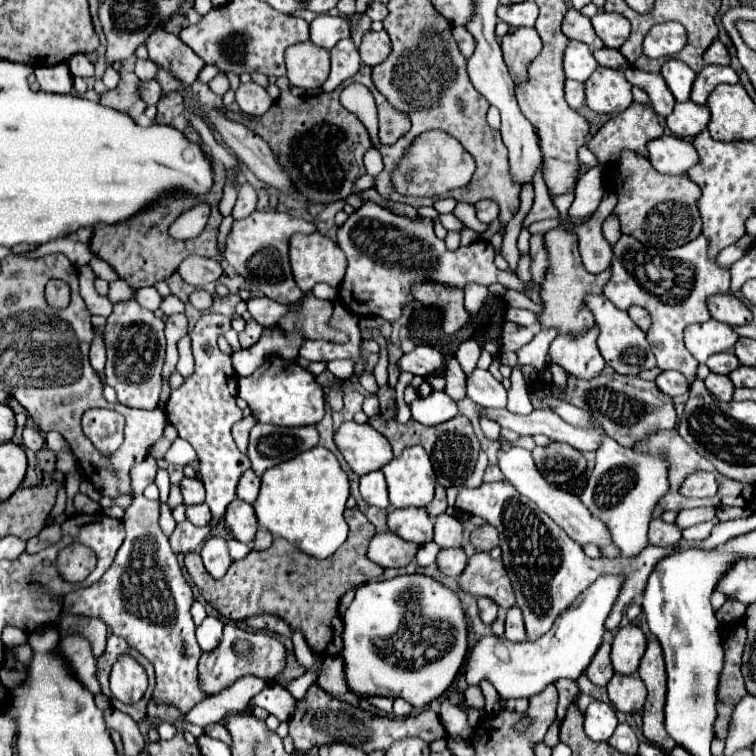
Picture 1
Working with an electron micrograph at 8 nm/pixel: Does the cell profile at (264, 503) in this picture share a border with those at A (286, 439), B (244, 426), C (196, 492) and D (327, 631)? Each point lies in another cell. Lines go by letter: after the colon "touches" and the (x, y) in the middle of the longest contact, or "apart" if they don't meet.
A: touches (288, 459)
B: apart
C: apart
D: touches (312, 556)

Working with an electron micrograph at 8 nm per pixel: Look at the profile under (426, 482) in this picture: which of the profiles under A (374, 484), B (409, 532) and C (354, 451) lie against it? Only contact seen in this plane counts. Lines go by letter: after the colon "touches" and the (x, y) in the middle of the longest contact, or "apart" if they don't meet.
A: touches (386, 488)
B: touches (407, 507)
C: touches (387, 463)

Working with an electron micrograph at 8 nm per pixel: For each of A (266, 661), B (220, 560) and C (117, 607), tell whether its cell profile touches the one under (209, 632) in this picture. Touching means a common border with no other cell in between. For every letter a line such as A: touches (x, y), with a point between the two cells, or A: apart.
A: touches (218, 643)
B: apart
C: touches (197, 640)

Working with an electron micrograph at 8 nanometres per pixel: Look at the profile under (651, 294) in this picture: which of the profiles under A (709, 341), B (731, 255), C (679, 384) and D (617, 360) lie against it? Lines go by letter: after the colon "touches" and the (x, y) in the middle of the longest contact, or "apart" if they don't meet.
A: touches (685, 344)
B: touches (720, 266)
C: touches (680, 372)
D: touches (651, 348)

